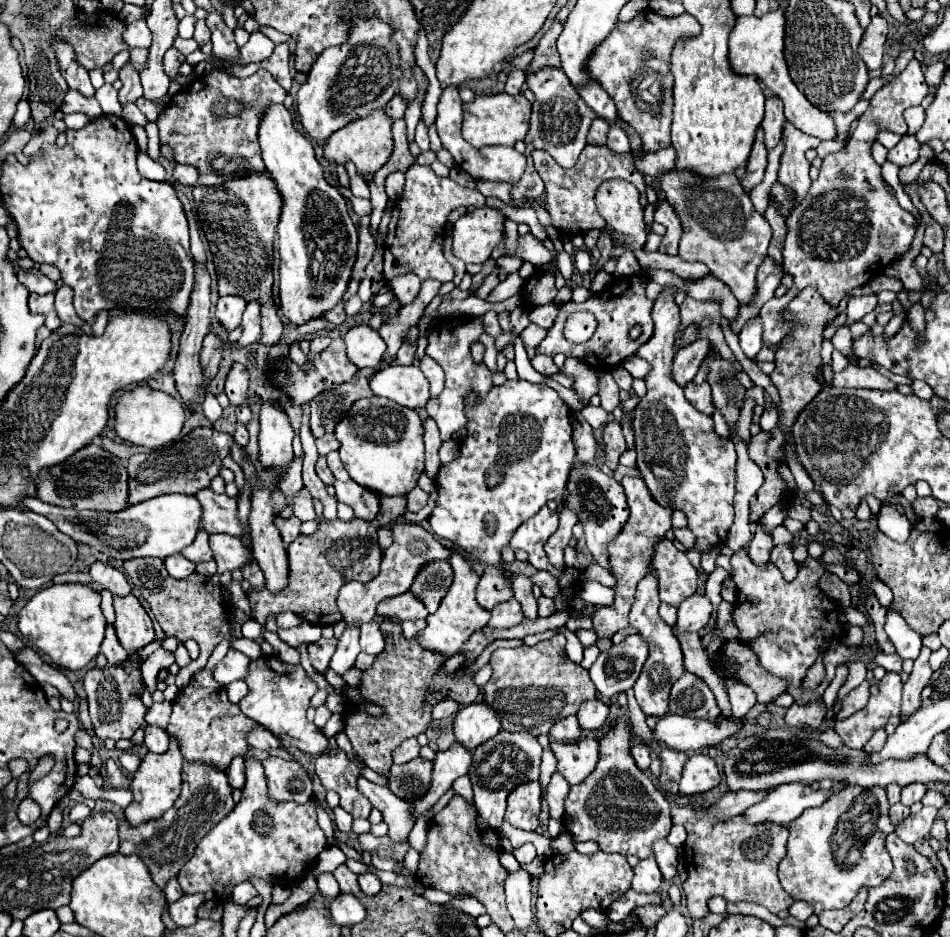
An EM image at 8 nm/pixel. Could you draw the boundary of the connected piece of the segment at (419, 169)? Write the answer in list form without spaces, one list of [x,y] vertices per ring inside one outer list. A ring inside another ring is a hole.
[[[414,164],[406,172],[406,190],[400,198],[402,202],[394,208],[392,222],[388,226],[388,236],[384,242],[384,278],[390,280],[394,276],[414,272],[420,280],[438,280],[442,284],[452,282],[454,268],[442,254],[442,238],[444,224],[448,214],[458,206],[474,206],[482,208],[486,198],[478,190],[464,188],[450,178],[440,178],[432,172],[430,166]]]

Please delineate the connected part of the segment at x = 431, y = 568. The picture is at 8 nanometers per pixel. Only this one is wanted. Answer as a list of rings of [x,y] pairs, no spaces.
[[[432,562],[420,570],[412,584],[412,592],[424,602],[428,612],[436,612],[440,600],[452,584],[452,568],[448,562]]]

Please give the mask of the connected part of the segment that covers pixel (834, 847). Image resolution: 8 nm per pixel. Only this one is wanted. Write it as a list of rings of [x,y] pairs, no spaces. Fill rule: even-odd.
[[[848,786],[836,794],[832,794],[822,806],[808,808],[800,818],[796,818],[790,826],[790,840],[788,840],[788,854],[778,866],[778,876],[782,888],[794,898],[804,900],[814,906],[814,912],[826,908],[846,908],[852,898],[858,894],[860,888],[880,886],[888,874],[892,872],[892,860],[884,846],[886,836],[894,832],[894,826],[888,818],[888,800],[886,790],[880,786],[862,788],[862,786]],[[858,848],[860,854],[854,860],[852,850]]]

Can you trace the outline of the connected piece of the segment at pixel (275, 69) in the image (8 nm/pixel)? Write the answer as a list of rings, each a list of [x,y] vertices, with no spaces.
[[[278,44],[274,48],[274,54],[270,58],[266,58],[264,62],[260,62],[260,68],[268,70],[274,80],[288,92],[292,88],[292,72],[290,72],[290,66],[288,66],[288,60],[290,60],[290,54],[288,54],[288,46],[286,44]]]

